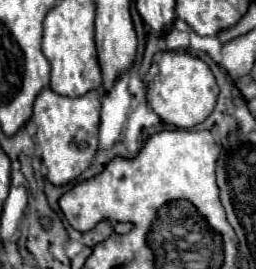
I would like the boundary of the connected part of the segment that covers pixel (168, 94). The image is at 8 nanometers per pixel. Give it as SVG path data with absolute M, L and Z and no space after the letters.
M162 52L158 66L160 72L148 90L148 106L162 122L176 128L194 128L196 124L202 124L212 114L218 98L218 86L210 68L188 52Z

